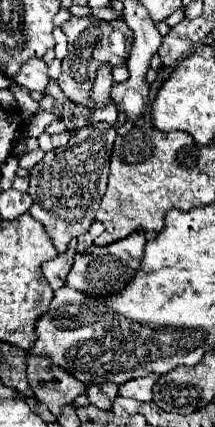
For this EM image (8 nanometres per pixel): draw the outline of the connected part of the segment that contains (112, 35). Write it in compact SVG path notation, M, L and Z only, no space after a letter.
M70 17L62 25L62 31L68 35L68 55L62 61L62 75L58 77L58 85L68 99L90 107L92 101L88 99L88 91L92 87L96 69L102 63L110 63L112 67L126 63L132 47L132 31L120 19L108 23L96 17Z

